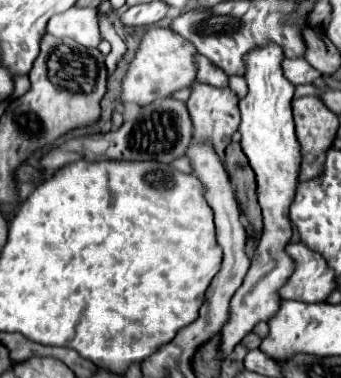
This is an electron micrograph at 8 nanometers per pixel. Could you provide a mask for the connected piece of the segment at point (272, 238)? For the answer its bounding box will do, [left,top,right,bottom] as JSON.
[221,46,301,356]

